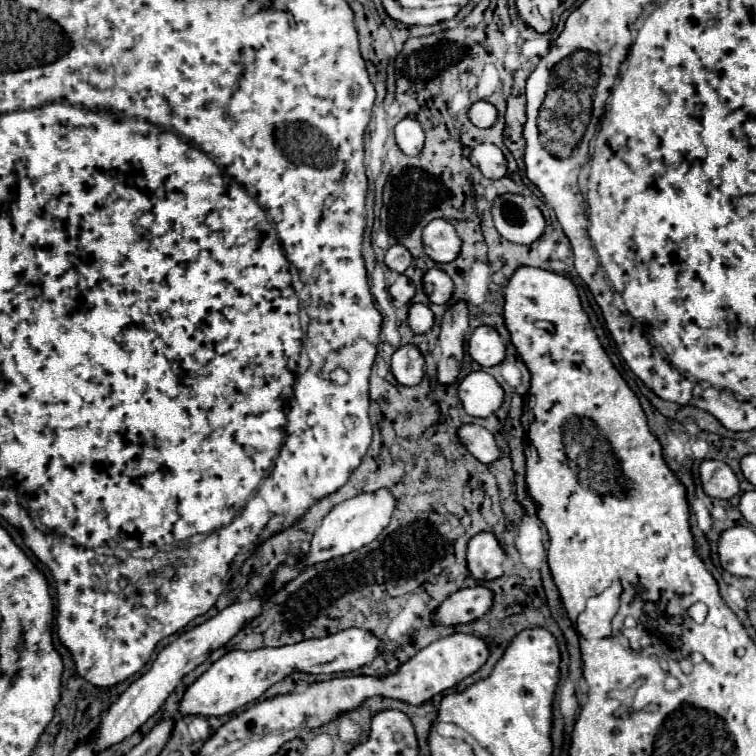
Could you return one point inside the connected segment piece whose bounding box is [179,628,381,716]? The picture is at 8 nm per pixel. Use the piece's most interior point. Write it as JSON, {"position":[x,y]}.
{"position":[238,678]}

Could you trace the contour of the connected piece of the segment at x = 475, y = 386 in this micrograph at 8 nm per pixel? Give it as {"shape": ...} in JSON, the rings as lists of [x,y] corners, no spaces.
{"shape":[[[477,370],[459,384],[459,398],[467,414],[487,418],[499,410],[505,400],[505,392],[491,374]]]}

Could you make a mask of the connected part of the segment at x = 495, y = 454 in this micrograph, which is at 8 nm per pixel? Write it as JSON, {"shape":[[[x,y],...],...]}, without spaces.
{"shape":[[[465,424],[459,428],[459,438],[467,442],[467,450],[483,464],[495,464],[501,458],[501,448],[497,446],[493,434],[483,426]]]}

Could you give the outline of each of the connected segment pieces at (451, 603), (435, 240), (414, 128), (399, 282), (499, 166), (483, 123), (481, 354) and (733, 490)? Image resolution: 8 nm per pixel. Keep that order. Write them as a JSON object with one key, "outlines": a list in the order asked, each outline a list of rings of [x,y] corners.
{"outlines":[[[[485,586],[463,588],[459,592],[451,594],[439,606],[439,610],[433,616],[433,622],[435,624],[445,624],[445,626],[473,622],[473,620],[485,616],[491,610],[493,598],[495,598],[495,594]]],[[[447,220],[429,222],[423,230],[423,244],[425,254],[437,264],[453,262],[461,252],[461,238]]],[[[403,118],[395,126],[395,138],[397,146],[407,154],[407,156],[417,156],[423,150],[423,128],[415,118]]],[[[401,274],[401,276],[389,286],[389,292],[391,292],[391,296],[393,296],[397,302],[401,302],[401,304],[409,304],[411,298],[415,296],[415,286],[409,282],[407,276]]],[[[477,144],[471,152],[471,162],[479,166],[485,178],[499,180],[507,174],[505,154],[495,144]]],[[[475,102],[469,110],[469,120],[479,128],[491,128],[497,122],[497,108],[489,102]]],[[[479,326],[469,338],[469,354],[483,368],[497,366],[505,360],[505,344],[495,328]]],[[[705,460],[699,468],[699,474],[703,490],[713,498],[729,500],[739,492],[739,480],[725,462]]]]}

